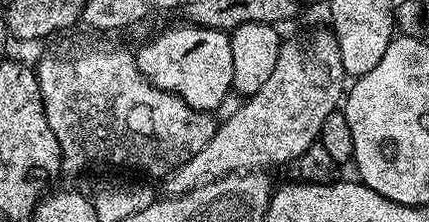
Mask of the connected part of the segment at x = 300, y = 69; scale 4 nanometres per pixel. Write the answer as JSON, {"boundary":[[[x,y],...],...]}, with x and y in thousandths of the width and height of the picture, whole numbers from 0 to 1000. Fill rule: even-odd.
{"boundary":[[[772,126],[737,131],[720,167],[695,171],[683,203],[664,198],[629,356],[536,536],[506,559],[501,608],[462,698],[389,784],[380,865],[417,878],[478,815],[529,797],[534,779],[606,770],[625,752],[615,743],[688,730],[713,662],[741,631],[751,554],[786,505],[807,419],[800,365],[807,333],[797,248]]]}

